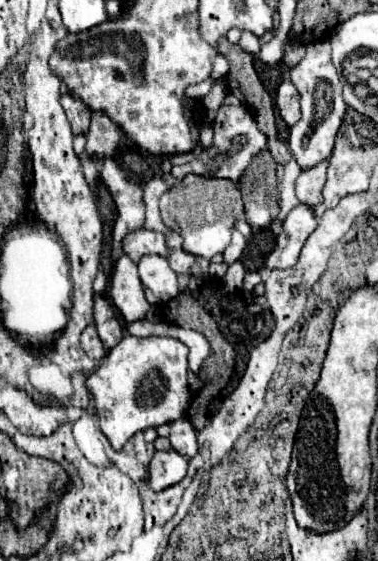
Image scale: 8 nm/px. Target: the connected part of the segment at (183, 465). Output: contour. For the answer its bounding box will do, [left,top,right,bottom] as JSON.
[149,449,187,491]

